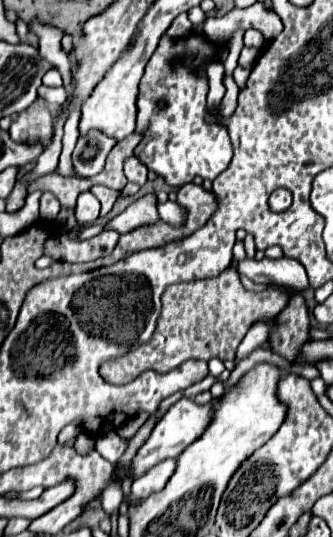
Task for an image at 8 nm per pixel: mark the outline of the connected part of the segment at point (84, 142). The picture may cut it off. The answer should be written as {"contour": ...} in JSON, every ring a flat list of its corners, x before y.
{"contour":[[89,131,89,135,81,135,73,149,75,173,79,173,81,177,97,175,103,169,105,159,115,143,115,139,109,139,101,131]]}

